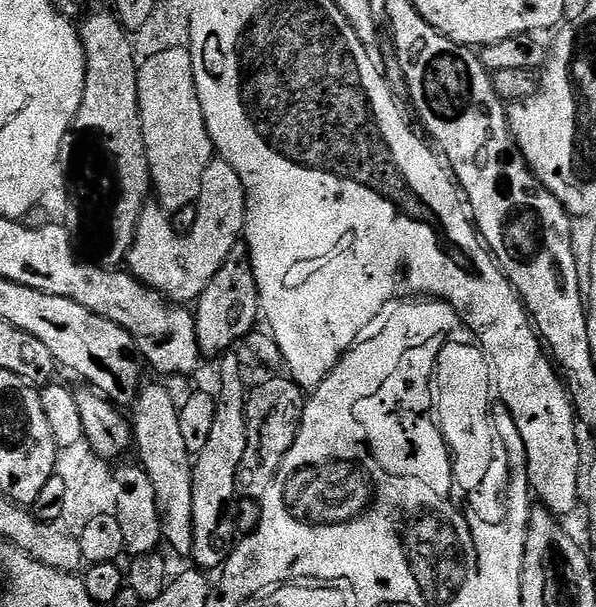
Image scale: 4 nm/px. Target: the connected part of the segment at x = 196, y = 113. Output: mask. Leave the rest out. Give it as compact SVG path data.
M190 48L164 49L142 61L137 95L153 193L156 198L159 196L159 208L173 215L181 207L189 207L200 200L203 176L211 165L211 157L216 156L197 95Z

